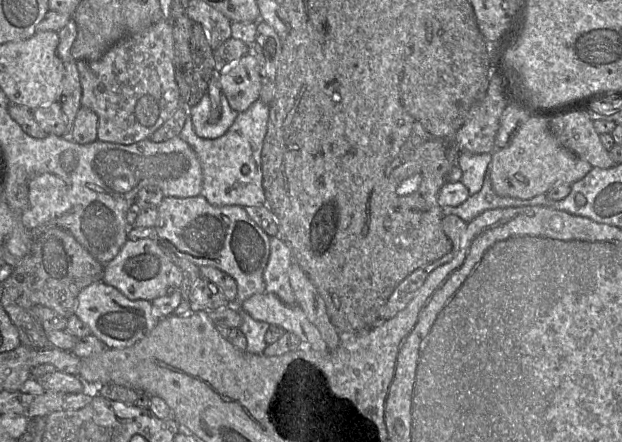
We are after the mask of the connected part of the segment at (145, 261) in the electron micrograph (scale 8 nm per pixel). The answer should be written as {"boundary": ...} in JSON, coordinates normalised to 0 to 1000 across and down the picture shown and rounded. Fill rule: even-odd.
{"boundary":[[[252,538],[206,541],[185,584],[167,602],[164,636],[211,679],[246,681],[289,656],[293,640],[291,611],[265,577]]]}

